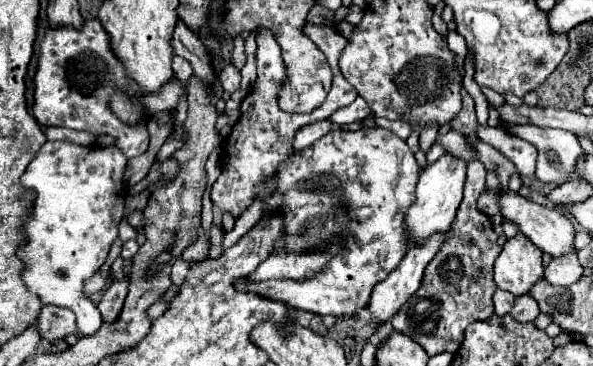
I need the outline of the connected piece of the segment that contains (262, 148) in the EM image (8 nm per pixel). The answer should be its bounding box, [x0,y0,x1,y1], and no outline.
[212,22,358,218]

